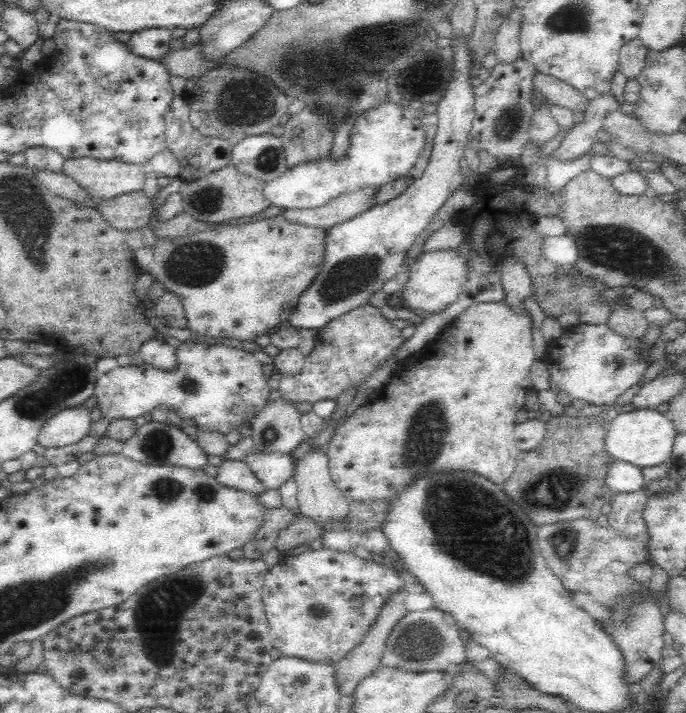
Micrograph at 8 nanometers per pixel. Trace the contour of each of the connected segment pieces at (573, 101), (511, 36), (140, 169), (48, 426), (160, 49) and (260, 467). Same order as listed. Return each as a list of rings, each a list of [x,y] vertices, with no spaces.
[[[536,72],[534,74],[534,87],[547,98],[549,104],[569,108],[576,113],[587,112],[591,109],[592,100],[584,96],[580,89],[576,89],[566,81]]]
[[[512,8],[509,16],[500,24],[495,34],[493,52],[499,64],[513,64],[521,58],[520,12],[522,10]]]
[[[81,156],[66,159],[62,172],[74,177],[92,195],[110,199],[142,190],[148,170],[145,163]]]
[[[84,405],[66,408],[44,422],[38,436],[38,444],[45,448],[74,444],[88,434],[92,423],[90,409]]]
[[[144,29],[134,32],[127,46],[136,56],[160,61],[170,52],[171,31],[168,29]]]
[[[256,454],[244,456],[250,471],[264,484],[265,491],[279,490],[284,483],[293,477],[294,455],[289,454]]]

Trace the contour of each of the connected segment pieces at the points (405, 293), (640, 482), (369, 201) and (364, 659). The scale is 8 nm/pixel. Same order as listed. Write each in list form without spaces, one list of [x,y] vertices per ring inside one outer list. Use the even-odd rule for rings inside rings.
[[[426,249],[420,253],[420,257],[408,268],[408,280],[402,288],[402,297],[404,297],[404,308],[422,309],[428,314],[434,313],[440,307],[446,307],[456,302],[463,286],[467,281],[467,259],[458,249]]]
[[[615,460],[608,465],[604,482],[613,494],[634,492],[642,490],[646,486],[639,466]]]
[[[362,185],[348,189],[327,200],[323,205],[314,208],[285,209],[282,215],[290,221],[300,221],[302,224],[314,227],[336,226],[354,218],[356,215],[370,210],[378,202],[378,190],[381,186]]]
[[[402,590],[398,595],[395,595],[388,603],[381,614],[378,616],[378,620],[374,622],[372,628],[364,640],[358,644],[358,646],[352,648],[350,652],[342,660],[336,663],[334,667],[334,678],[337,686],[337,691],[340,695],[352,695],[352,692],[356,690],[356,687],[360,684],[361,680],[364,680],[373,670],[376,670],[380,664],[381,652],[384,650],[385,640],[388,638],[389,632],[392,627],[400,620],[400,617],[407,613],[405,606],[406,595],[408,591]]]

